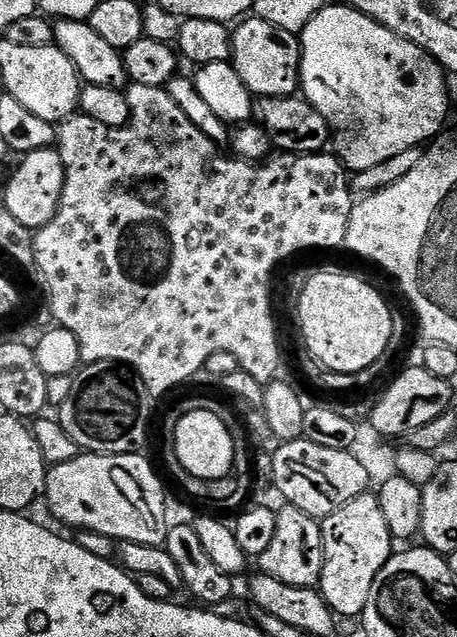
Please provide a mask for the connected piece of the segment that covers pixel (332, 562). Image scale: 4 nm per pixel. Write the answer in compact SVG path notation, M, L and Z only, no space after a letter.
M377 493L356 496L356 500L344 504L344 508L321 519L320 525L324 544L324 568L320 583L322 599L335 615L357 619L368 604L368 596L372 596L372 584L380 568L384 568L392 553L388 520L384 520Z

